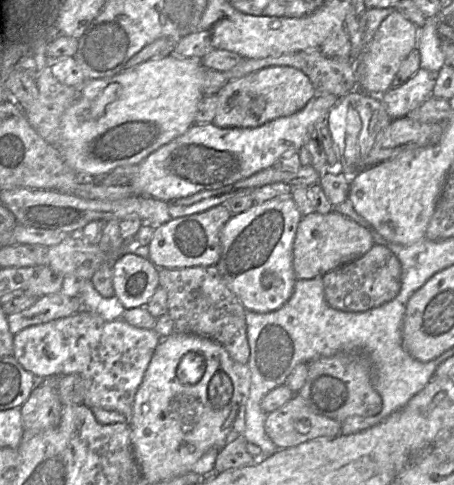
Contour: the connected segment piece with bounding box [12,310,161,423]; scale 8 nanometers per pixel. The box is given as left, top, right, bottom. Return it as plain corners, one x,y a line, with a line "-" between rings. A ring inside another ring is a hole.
81,310
68,317
29,326
21,330
14,335
12,355
36,379
43,379
52,375
79,374
87,383
83,404
90,409
102,408
119,412
126,417
128,423
132,416
135,394
160,341
160,336
154,329
134,327
122,318
108,322
97,313

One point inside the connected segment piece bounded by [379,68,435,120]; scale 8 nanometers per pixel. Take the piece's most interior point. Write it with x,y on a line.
399,102

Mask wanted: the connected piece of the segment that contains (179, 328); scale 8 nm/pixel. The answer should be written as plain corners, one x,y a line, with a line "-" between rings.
215,265
181,269
160,268
158,276
159,286
167,292
167,313
173,320
173,332
215,341
228,352
234,362
247,364
250,349
246,310
226,286

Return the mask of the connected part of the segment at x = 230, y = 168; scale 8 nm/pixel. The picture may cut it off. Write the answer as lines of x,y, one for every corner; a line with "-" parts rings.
333,94
316,95
300,111
280,117
254,128
218,128
212,123
193,124
184,134
151,153
138,166
139,170
130,187
135,195
147,196
161,201
188,197
204,190
215,190
248,178
273,166
280,158
299,151
308,142
308,135
324,122
330,109
340,97

